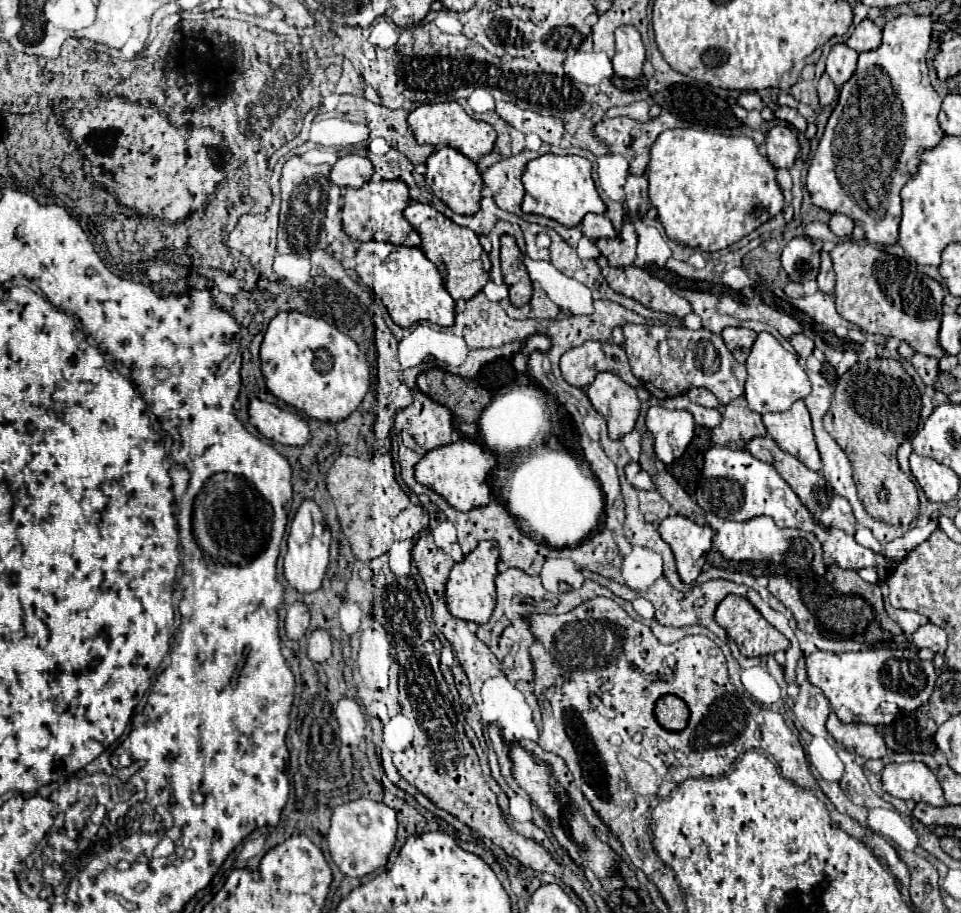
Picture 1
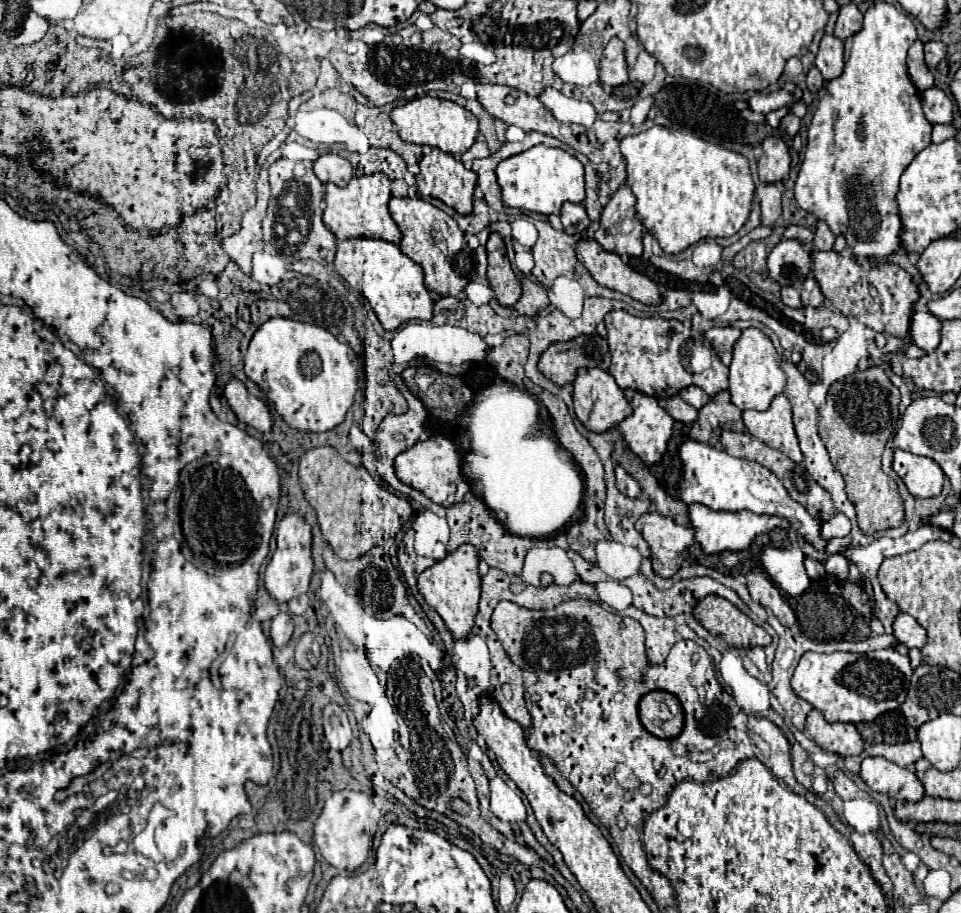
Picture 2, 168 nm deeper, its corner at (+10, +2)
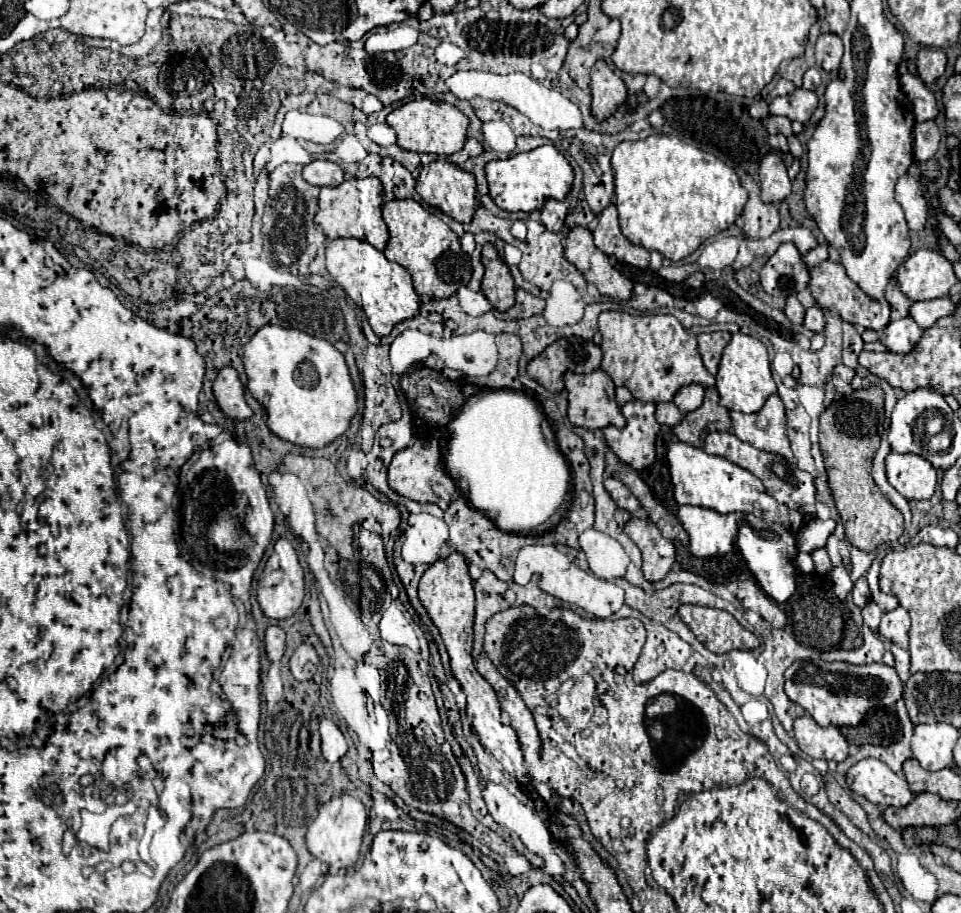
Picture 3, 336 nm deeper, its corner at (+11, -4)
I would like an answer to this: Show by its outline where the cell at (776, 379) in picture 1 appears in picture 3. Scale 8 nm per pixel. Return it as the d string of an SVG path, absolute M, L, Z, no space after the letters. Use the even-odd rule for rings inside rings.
M735 333L727 343L727 347L723 349L715 381L721 405L727 407L729 411L741 411L741 413L757 413L757 409L761 409L767 397L777 391L777 385L769 369L769 357L765 345L759 339L743 333Z

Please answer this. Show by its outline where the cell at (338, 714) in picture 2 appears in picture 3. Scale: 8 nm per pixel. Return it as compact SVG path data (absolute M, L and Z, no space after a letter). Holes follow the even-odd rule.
M323 719L319 725L319 733L321 733L321 751L325 761L329 763L339 761L347 753L347 741L339 731L337 723L331 719Z

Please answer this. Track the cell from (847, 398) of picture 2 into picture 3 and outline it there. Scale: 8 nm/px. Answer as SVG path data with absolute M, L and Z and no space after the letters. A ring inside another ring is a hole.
M869 387L841 395L821 413L819 423L819 445L847 541L869 553L879 545L895 543L903 533L903 515L883 497L871 479L871 461L883 433L883 391L879 387Z

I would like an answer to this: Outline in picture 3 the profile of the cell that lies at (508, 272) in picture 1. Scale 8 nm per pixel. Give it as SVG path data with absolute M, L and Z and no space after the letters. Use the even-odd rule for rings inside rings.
M491 243L483 245L481 263L485 267L485 275L481 281L481 293L489 299L489 303L497 311L503 313L515 301L515 283L509 273L509 267L505 265L505 261L499 257L497 249Z

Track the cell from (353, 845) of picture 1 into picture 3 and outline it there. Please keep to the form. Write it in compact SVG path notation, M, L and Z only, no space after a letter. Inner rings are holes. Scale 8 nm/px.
M351 795L333 797L319 807L319 815L307 829L305 845L313 857L317 857L323 863L329 863L333 869L353 867L359 857L365 827L367 827L367 809L359 799Z

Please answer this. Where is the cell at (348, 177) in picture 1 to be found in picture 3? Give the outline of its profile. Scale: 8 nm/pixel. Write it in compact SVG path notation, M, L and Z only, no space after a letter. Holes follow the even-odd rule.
M327 159L311 161L309 165L305 165L301 177L307 183L319 185L319 187L323 187L323 185L325 187L337 187L337 185L341 185L345 181L341 167L337 163L333 163L333 161L327 161Z

